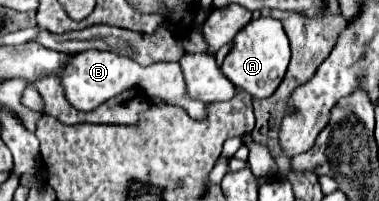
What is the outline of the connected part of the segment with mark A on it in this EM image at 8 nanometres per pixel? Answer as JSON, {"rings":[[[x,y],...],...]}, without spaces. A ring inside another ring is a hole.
{"rings":[[[261,16],[257,20],[251,20],[241,32],[233,38],[231,50],[223,60],[223,74],[241,90],[249,92],[253,98],[269,98],[277,86],[281,84],[285,70],[289,66],[291,50],[289,50],[289,40],[279,24],[279,20],[271,16]]]}

